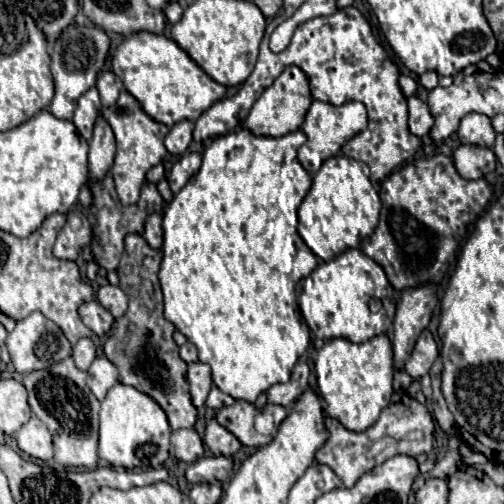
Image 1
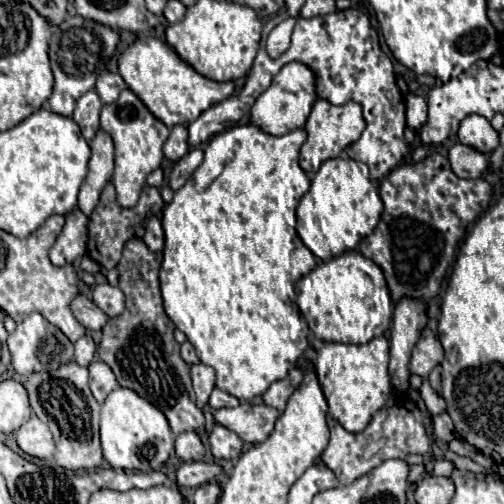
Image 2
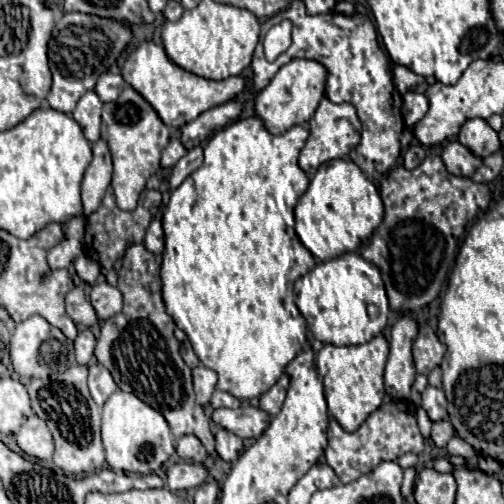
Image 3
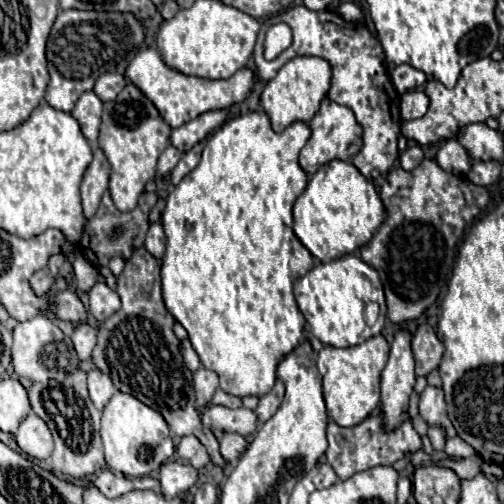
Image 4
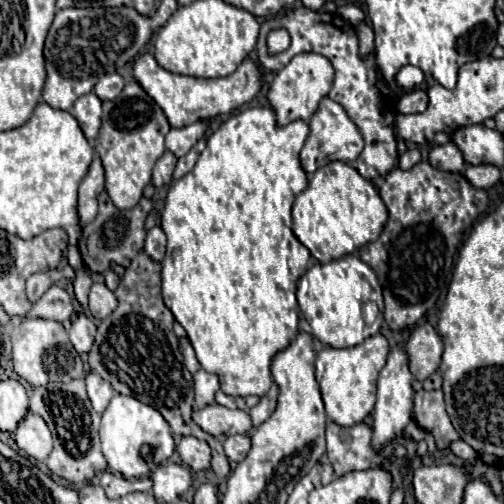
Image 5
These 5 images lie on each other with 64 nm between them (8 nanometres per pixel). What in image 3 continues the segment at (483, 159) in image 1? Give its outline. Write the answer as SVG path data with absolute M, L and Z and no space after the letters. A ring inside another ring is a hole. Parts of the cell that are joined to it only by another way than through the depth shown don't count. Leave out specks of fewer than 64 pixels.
M450 142L442 150L442 162L454 176L472 176L474 170L480 166L480 158L476 158L460 142Z

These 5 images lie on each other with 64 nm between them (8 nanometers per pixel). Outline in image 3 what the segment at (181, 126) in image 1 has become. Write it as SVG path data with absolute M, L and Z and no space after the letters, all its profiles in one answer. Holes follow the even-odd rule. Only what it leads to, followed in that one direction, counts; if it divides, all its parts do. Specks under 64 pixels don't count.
M174 130L172 136L170 136L170 144L168 144L168 146L164 148L164 152L162 152L160 166L162 166L162 168L172 168L172 166L180 160L180 156L184 156L184 152L186 152L186 148L180 144L180 136L178 136L178 132Z

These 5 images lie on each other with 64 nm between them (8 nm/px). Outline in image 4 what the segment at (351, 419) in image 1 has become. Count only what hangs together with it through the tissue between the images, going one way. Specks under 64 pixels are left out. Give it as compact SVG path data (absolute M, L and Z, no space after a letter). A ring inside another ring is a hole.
M372 336L366 342L350 348L326 346L318 352L318 372L322 376L324 402L328 416L340 426L356 426L368 418L380 404L380 372L388 360L386 338Z

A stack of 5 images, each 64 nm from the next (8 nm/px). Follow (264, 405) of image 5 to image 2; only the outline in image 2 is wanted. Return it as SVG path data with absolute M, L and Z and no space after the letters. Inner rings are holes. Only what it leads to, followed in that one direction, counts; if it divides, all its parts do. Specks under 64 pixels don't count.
M292 368L284 380L274 382L266 390L266 394L262 396L264 398L264 404L276 408L278 412L282 412L284 410L284 404L288 402L288 396L298 388L300 380L302 380L302 370L300 368Z

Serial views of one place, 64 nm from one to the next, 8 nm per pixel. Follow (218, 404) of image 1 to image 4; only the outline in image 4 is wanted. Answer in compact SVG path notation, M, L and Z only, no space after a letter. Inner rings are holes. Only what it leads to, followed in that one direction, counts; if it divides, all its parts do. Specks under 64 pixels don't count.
M216 390L212 404L220 404L220 406L226 406L226 408L240 408L242 406L242 400L238 396L226 394L224 390Z

